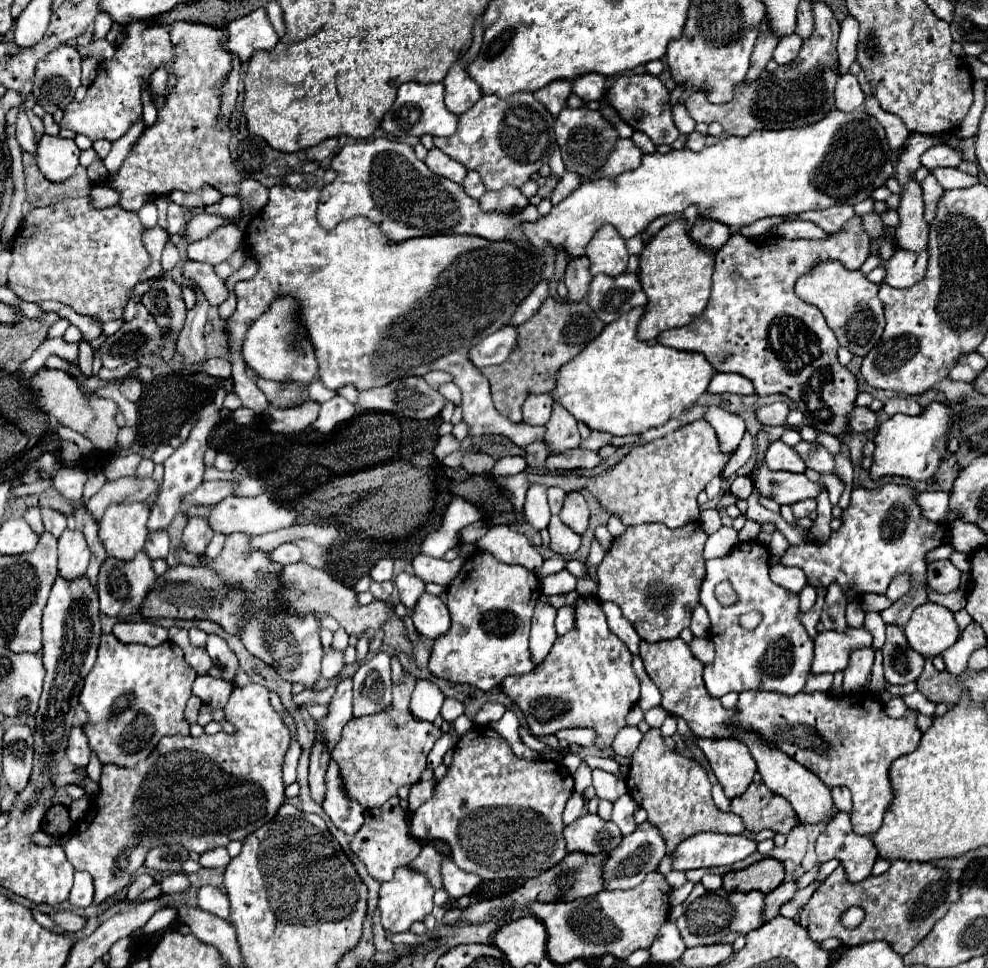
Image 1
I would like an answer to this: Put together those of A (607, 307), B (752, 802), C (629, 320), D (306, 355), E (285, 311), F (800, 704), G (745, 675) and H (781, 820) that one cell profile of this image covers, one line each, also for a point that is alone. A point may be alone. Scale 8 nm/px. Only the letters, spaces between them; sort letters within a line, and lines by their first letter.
A
B H
C
D E
F
G

